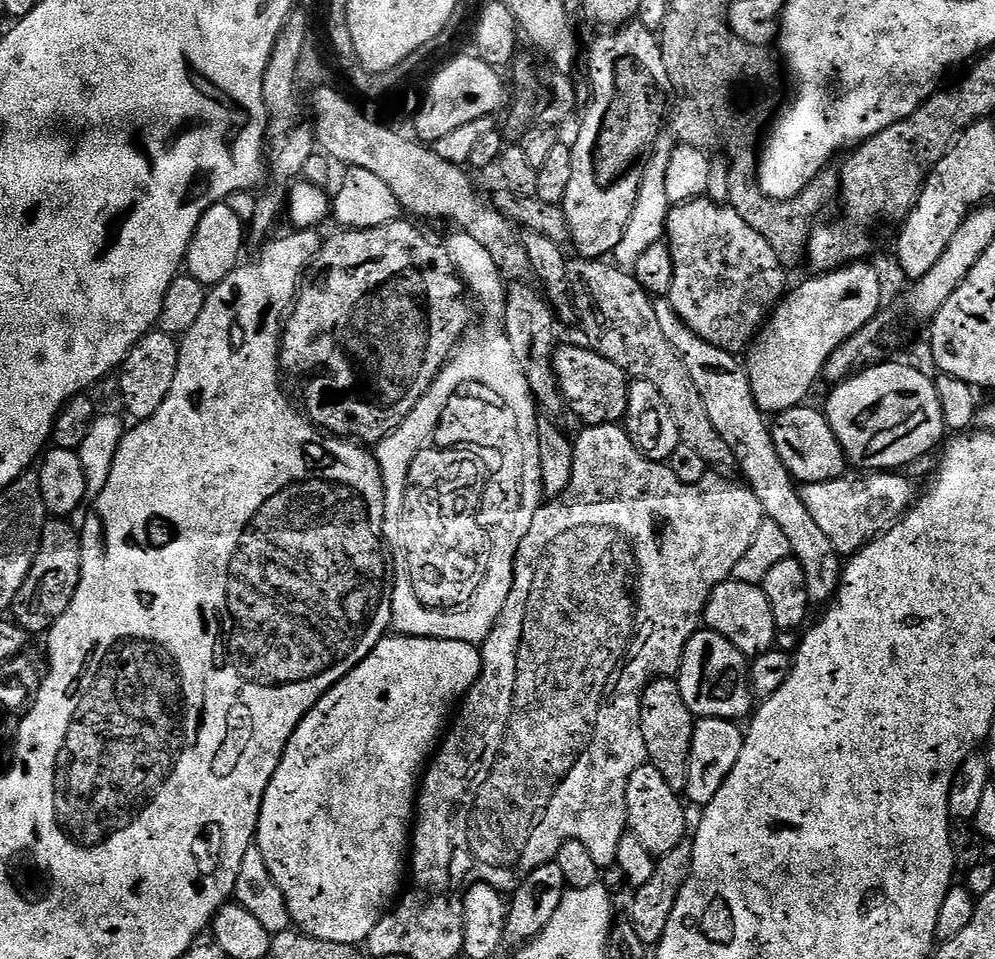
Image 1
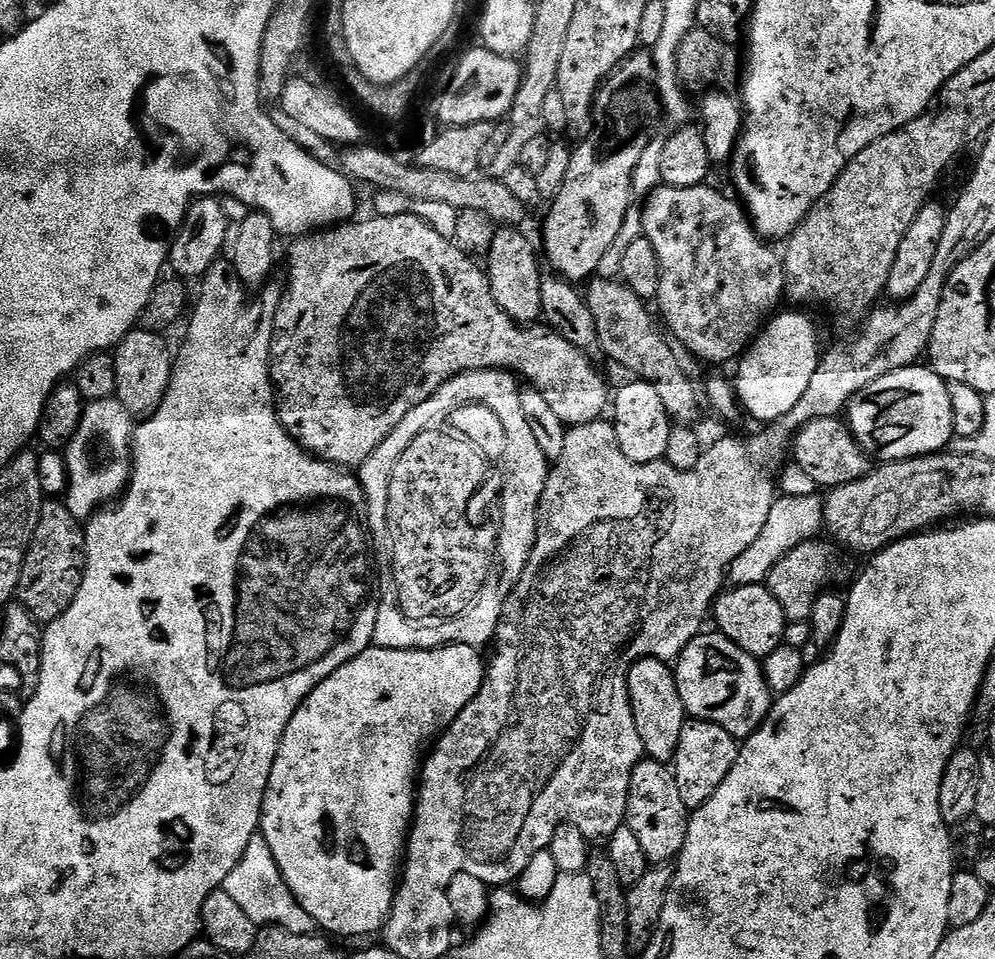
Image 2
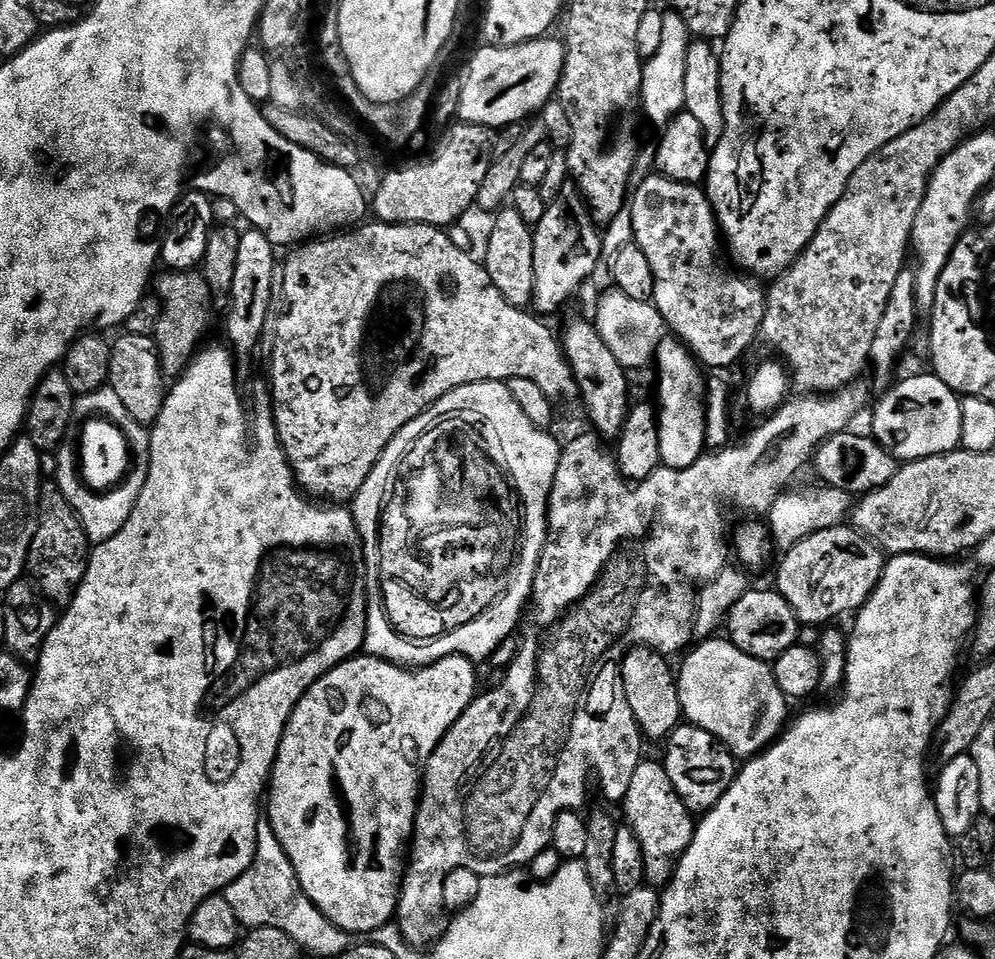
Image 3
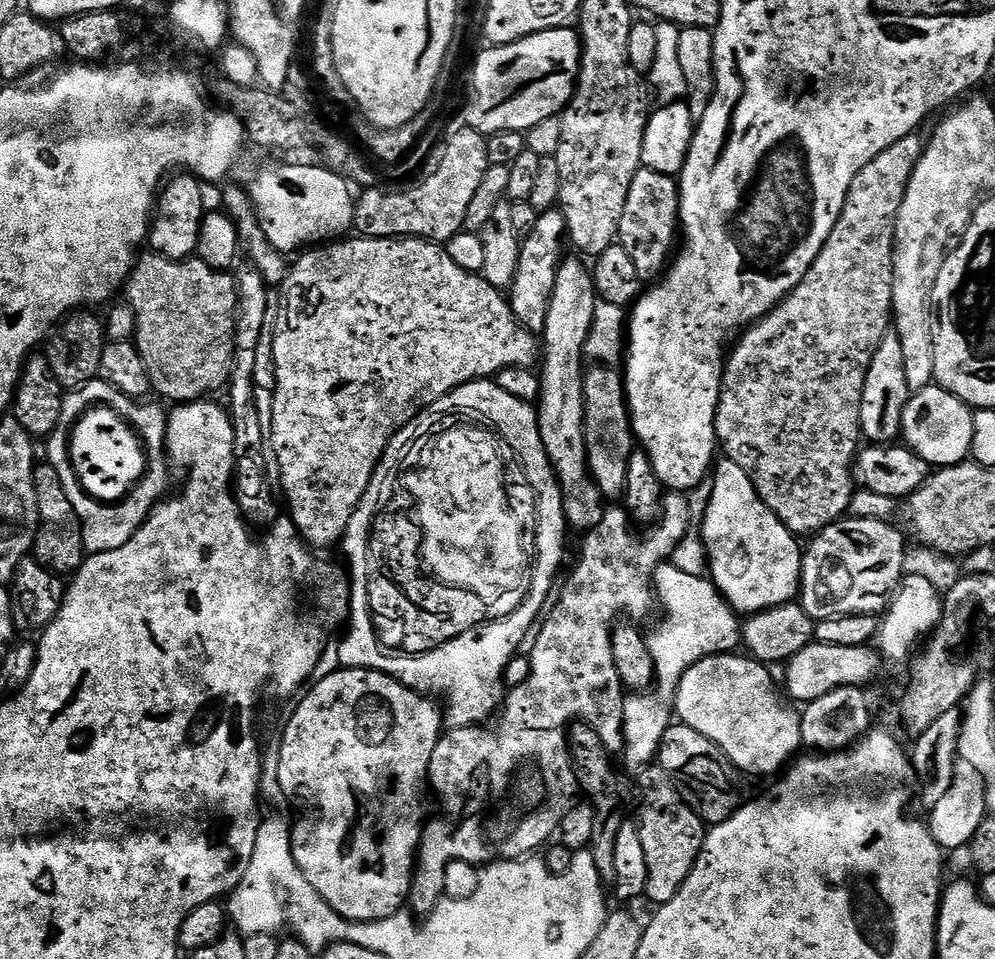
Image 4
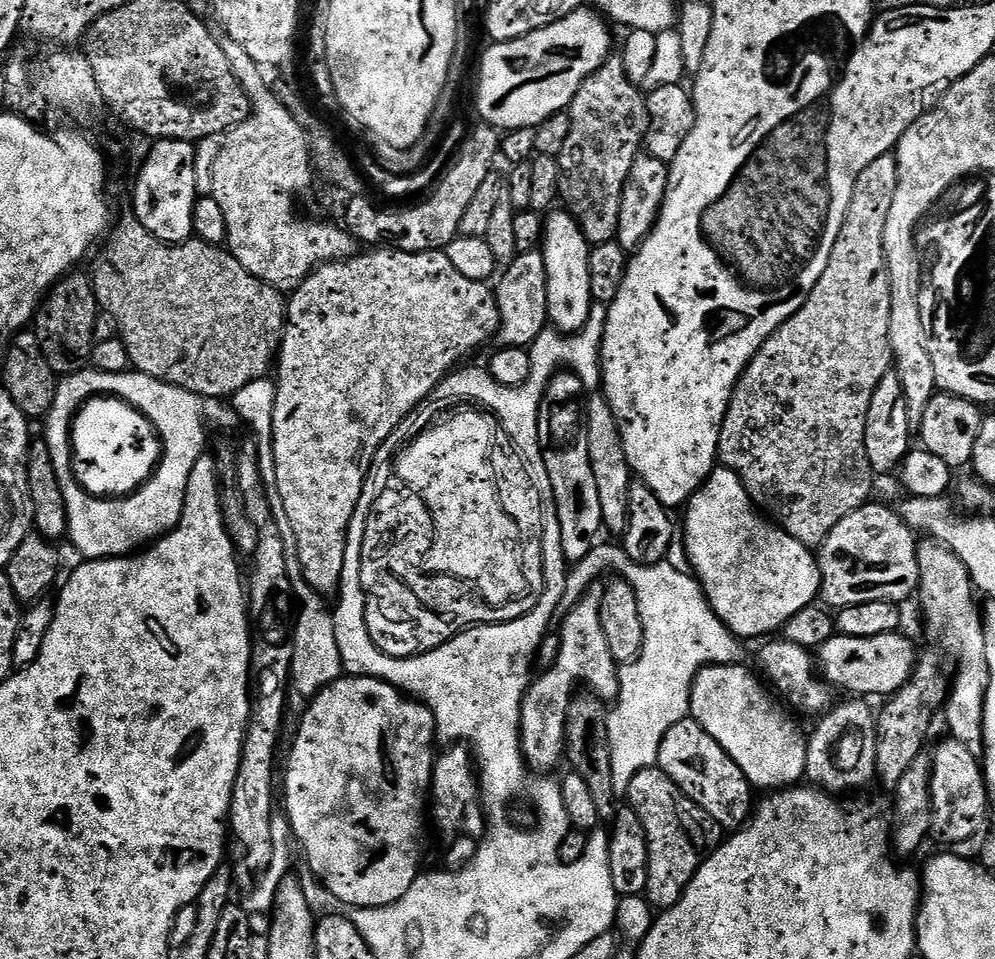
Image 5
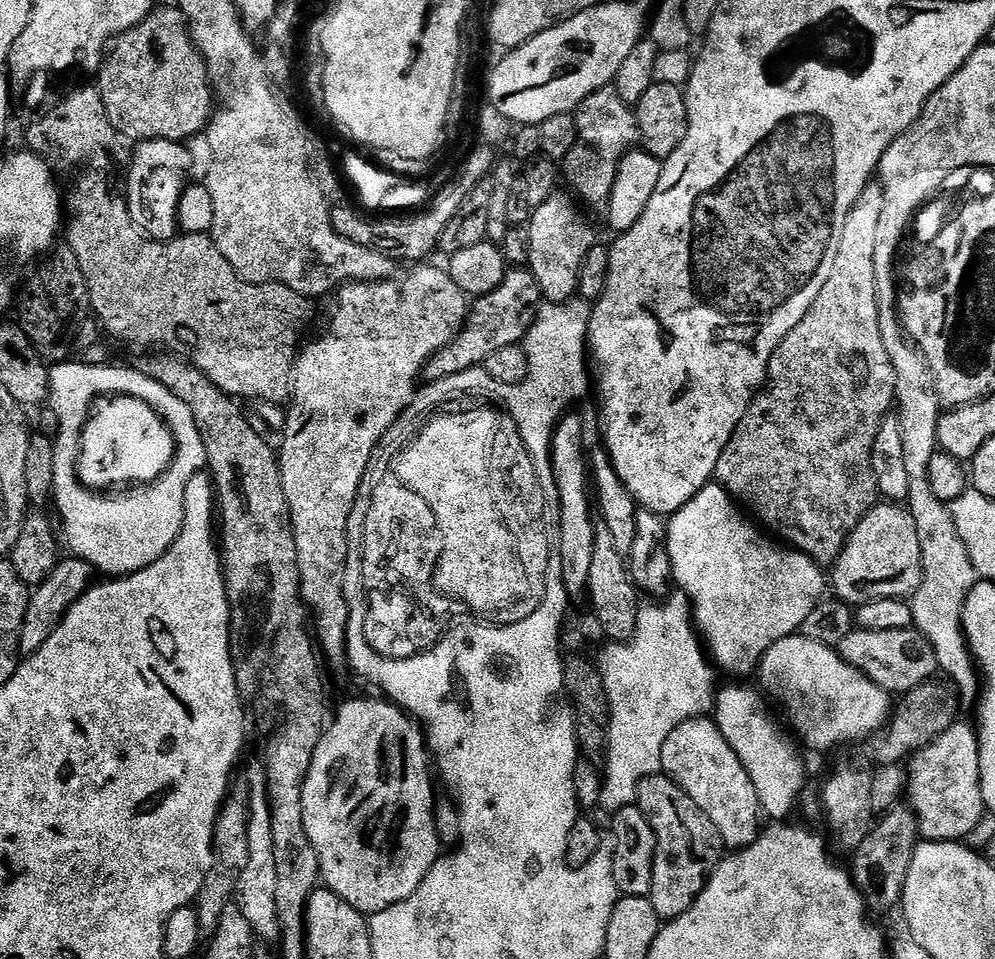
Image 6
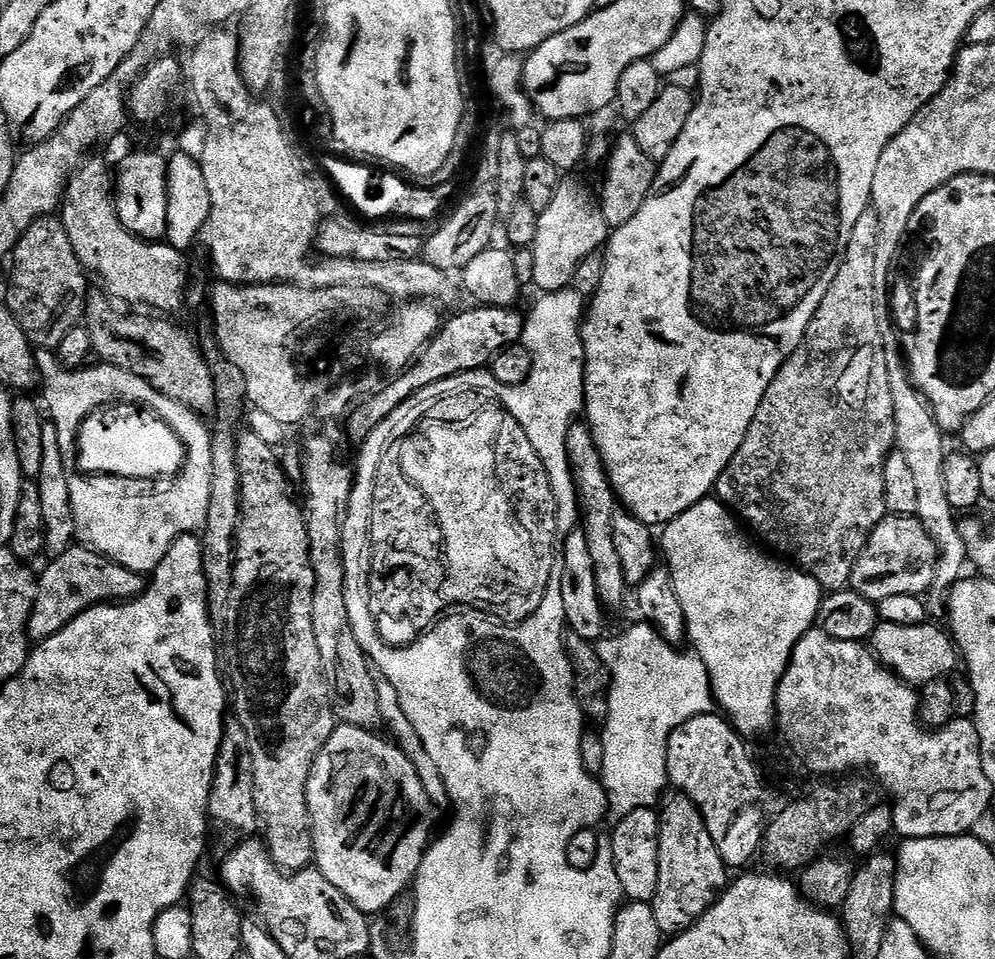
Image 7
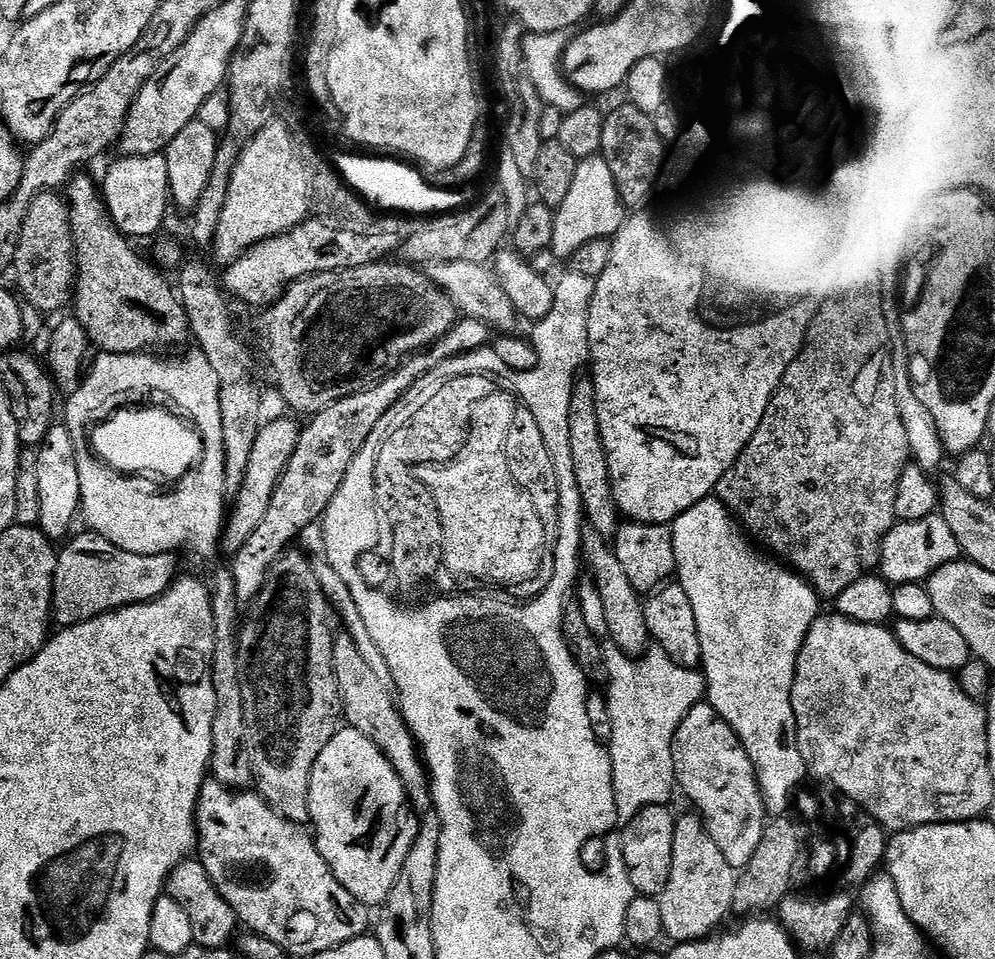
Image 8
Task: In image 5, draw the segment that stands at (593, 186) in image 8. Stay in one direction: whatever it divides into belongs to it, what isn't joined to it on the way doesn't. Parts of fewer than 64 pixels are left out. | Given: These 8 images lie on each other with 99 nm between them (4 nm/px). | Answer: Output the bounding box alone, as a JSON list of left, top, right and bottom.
[542,210,594,334]

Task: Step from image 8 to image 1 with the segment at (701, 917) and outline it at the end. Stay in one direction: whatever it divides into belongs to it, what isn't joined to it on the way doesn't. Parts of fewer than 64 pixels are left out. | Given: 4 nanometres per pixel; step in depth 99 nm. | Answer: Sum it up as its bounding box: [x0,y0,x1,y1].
[626,764,690,858]

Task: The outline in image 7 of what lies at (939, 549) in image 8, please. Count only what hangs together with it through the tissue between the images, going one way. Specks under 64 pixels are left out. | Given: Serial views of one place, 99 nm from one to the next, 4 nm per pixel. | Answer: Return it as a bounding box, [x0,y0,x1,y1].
[851,516,936,602]

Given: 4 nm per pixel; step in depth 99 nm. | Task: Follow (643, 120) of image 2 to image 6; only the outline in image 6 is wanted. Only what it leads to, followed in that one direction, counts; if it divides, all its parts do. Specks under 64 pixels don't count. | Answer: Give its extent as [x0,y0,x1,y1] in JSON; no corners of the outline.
[422,267,541,384]

